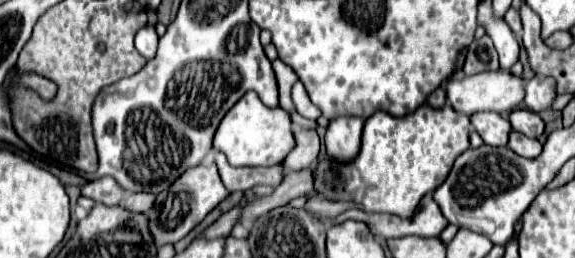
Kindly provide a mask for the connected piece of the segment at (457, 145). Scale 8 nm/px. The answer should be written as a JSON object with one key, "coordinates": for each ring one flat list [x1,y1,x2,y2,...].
{"coordinates":[[423,104,415,112,401,118,389,116,387,112,375,112,365,120,361,152,353,162,339,164,329,160,327,156,321,162,317,162,313,172,315,194,329,200,353,200,365,204,367,212,385,212,409,218,419,206,419,200,427,192,433,192,445,182,455,158,463,154,467,148,469,148,469,118,461,112,455,112,449,104,445,104,443,108,431,108,429,104]]}

